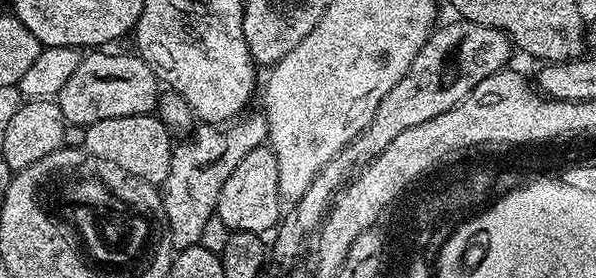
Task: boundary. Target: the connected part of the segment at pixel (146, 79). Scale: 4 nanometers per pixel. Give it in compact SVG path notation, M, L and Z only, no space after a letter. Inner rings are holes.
M93 51L82 56L78 69L67 79L63 91L57 94L55 100L63 111L65 120L71 124L91 126L103 119L119 119L123 115L152 114L157 107L159 82L155 71L136 52L109 53L113 51Z

